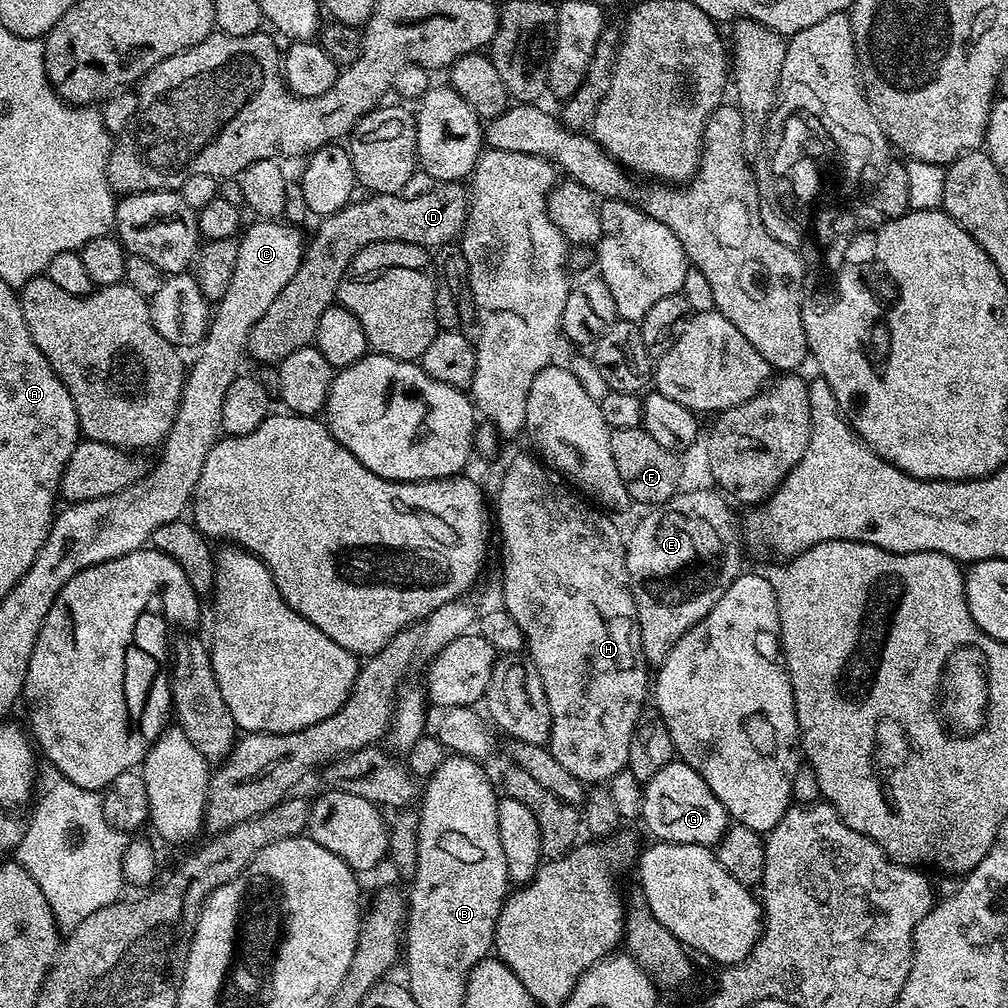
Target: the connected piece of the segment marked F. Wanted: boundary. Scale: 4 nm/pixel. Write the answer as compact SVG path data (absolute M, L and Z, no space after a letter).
M642 426L630 430L611 429L610 458L614 458L614 467L622 478L622 486L626 486L629 501L648 504L644 506L659 506L681 491L680 479L684 476L681 457L654 442L654 438L650 438Z

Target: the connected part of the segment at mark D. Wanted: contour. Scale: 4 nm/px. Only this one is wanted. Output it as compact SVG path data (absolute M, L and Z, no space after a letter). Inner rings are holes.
M440 182L429 192L408 195L372 194L367 197L369 200L357 199L317 223L320 225L307 241L298 274L286 282L286 290L270 302L266 314L250 334L246 352L251 359L252 356L256 359L257 365L278 366L290 358L294 350L302 350L315 341L318 322L322 322L322 314L333 307L342 274L353 258L375 240L405 240L414 246L435 250L443 244L453 243L463 233L470 207L470 192L463 183Z

